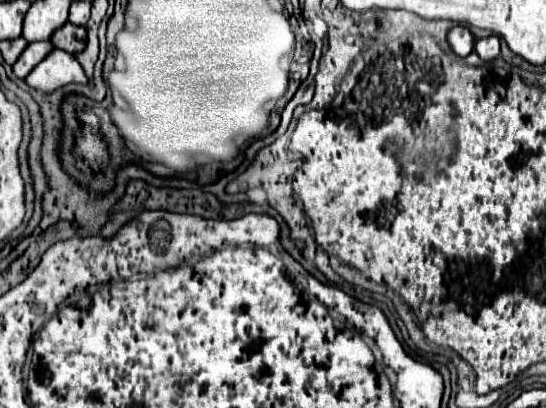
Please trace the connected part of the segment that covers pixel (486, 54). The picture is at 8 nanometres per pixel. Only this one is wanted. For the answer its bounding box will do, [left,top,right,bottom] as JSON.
[474,35,500,61]

